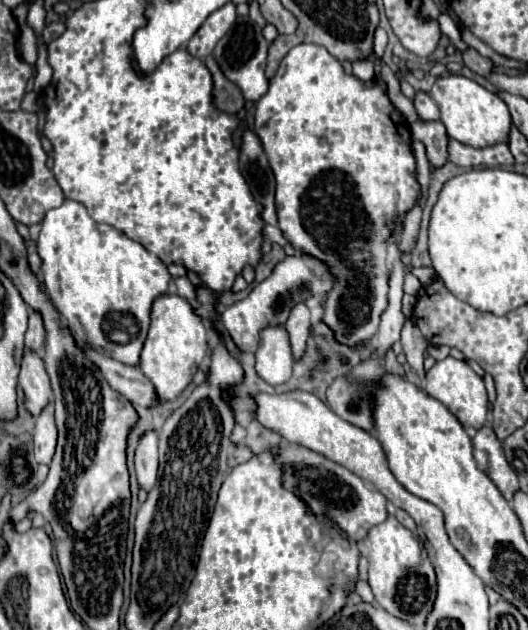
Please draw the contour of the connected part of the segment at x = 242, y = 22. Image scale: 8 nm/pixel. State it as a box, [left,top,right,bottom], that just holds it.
[214,16,268,100]

